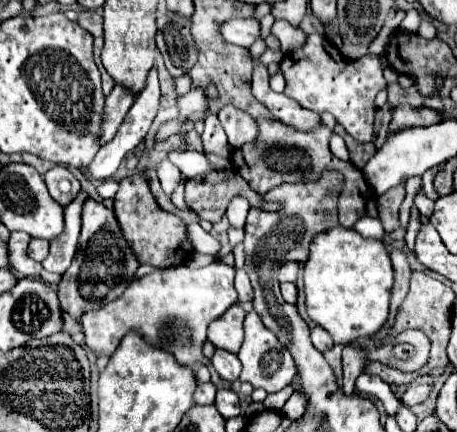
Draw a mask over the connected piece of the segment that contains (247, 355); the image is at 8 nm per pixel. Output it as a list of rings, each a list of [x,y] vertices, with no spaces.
[[[256,312],[246,314],[246,320],[244,320],[244,344],[242,344],[240,352],[238,352],[238,358],[242,362],[240,382],[250,382],[254,388],[264,388],[266,392],[282,390],[296,376],[296,366],[292,362],[292,356],[288,354],[288,350],[284,350],[284,346],[280,346],[280,342],[276,342],[276,336],[270,330],[264,328],[264,324],[260,322]]]

